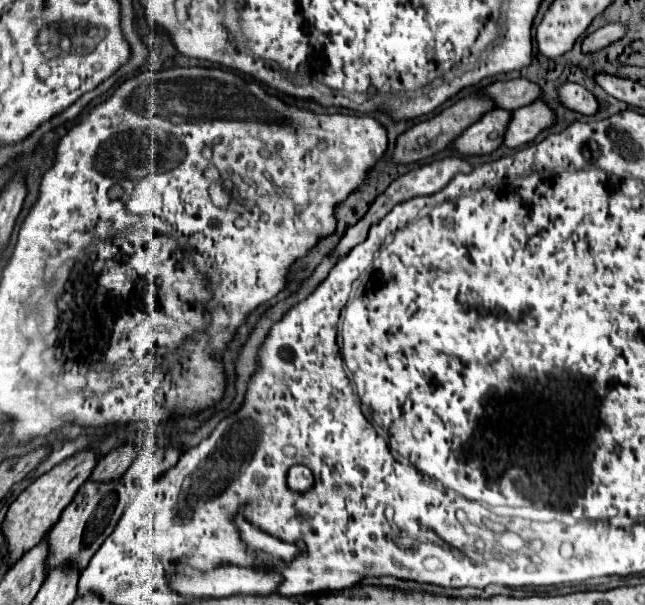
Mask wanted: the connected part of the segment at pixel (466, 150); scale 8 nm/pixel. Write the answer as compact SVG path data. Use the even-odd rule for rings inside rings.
M499 108L487 112L475 124L471 124L461 136L457 136L449 148L463 156L479 156L493 152L503 142L509 116L511 112Z

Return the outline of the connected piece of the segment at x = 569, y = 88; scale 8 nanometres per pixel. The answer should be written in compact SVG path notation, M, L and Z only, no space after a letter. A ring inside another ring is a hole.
M565 82L557 88L557 98L559 102L569 108L569 110L575 110L579 114L585 114L585 116L591 116L597 112L597 100L595 96L579 86L579 84L571 84L571 82Z

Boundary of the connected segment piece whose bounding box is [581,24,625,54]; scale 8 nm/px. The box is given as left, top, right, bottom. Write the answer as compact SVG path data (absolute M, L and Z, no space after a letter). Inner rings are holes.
M607 24L599 30L595 30L593 34L585 36L581 42L581 52L589 54L589 52L597 52L605 46L609 46L613 40L619 40L625 34L625 28L621 24Z

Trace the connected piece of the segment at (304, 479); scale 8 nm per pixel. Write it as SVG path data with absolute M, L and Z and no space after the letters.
M293 466L289 470L289 478L287 484L291 490L295 492L307 492L313 485L313 474L309 468L305 466Z

